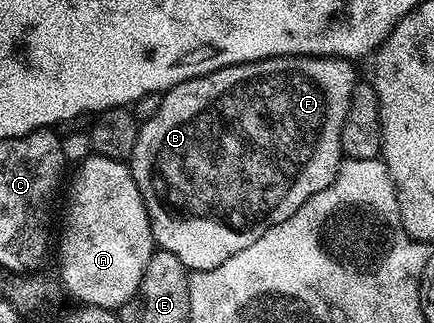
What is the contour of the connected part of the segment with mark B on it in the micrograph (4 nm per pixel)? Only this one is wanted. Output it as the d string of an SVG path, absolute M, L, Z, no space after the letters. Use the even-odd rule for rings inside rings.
M284 56L282 58L263 58L259 62L242 62L236 66L226 66L220 70L190 78L166 91L161 100L161 108L157 108L157 113L149 116L149 120L145 120L140 125L137 144L129 159L131 175L141 192L143 202L147 205L147 214L151 217L151 231L155 237L156 247L173 252L173 256L177 256L188 271L208 270L217 268L217 264L225 264L225 260L229 260L229 256L237 256L237 252L241 252L241 248L249 248L249 244L253 244L253 240L257 240L257 236L261 236L266 230L273 228L273 224L281 224L285 220L289 220L289 216L293 216L293 212L297 212L297 208L301 208L301 204L305 204L305 200L309 200L317 192L321 192L325 188L329 188L329 184L333 184L333 180L339 172L339 166L345 160L341 138L328 138L325 133L319 138L271 138L271 130L267 130L267 122L263 122L263 138L259 138L259 134L255 134L255 126L251 126L251 114L287 114L287 110L283 110L283 106L287 106L287 102L283 102L283 90L291 90L291 86L287 86L287 82L295 82L295 78L291 78L295 69L292 59ZM259 78L263 78L263 94L267 94L267 98L263 98L263 102L267 102L267 106L271 106L271 110L263 110L263 102L259 102Z

